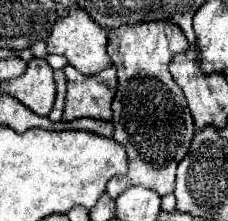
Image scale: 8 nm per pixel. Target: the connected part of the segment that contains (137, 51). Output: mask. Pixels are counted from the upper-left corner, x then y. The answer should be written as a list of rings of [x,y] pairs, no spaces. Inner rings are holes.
[[[167,21],[121,25],[109,31],[107,53],[119,77],[117,95],[113,99],[115,141],[125,147],[129,161],[129,171],[107,183],[111,199],[117,199],[117,195],[133,185],[149,187],[159,195],[173,193],[175,169],[189,149],[195,127],[185,95],[169,73],[169,61],[173,55],[187,49],[189,43],[185,33]]]

